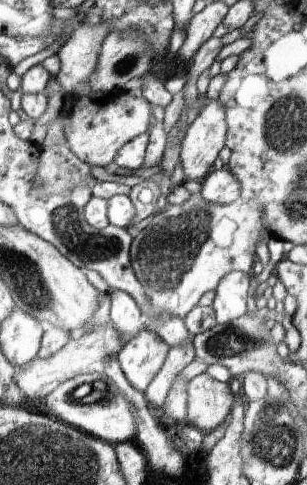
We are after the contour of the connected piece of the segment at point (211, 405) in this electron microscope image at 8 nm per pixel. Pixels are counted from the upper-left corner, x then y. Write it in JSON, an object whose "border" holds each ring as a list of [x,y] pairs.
{"border":[[[208,373],[194,376],[188,382],[188,408],[185,423],[203,432],[213,432],[226,422],[235,398],[229,382],[219,381]]]}

